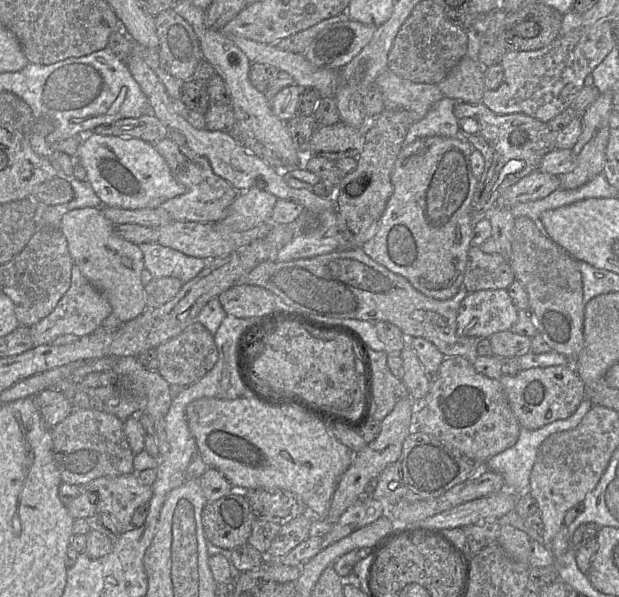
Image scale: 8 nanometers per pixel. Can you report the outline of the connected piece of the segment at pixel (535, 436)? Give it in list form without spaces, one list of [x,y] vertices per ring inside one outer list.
[[[586,397],[580,403],[577,410],[567,419],[556,420],[538,429],[521,428],[520,436],[516,444],[490,458],[486,462],[487,468],[500,473],[504,477],[505,489],[507,491],[516,495],[530,493],[530,477],[542,443],[550,435],[558,431],[576,427],[593,405],[590,398]]]

